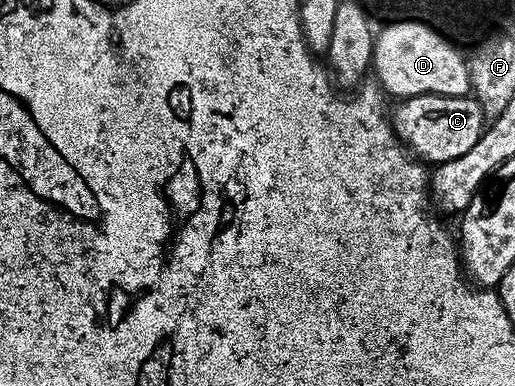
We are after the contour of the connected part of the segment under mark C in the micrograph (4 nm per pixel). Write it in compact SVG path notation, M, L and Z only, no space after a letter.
M427 93L401 100L397 105L400 106L390 113L393 133L421 162L432 161L433 166L458 159L458 155L466 155L466 151L478 143L486 128L482 107L472 95L447 97Z

